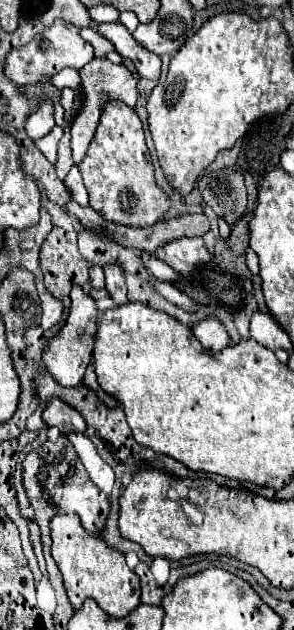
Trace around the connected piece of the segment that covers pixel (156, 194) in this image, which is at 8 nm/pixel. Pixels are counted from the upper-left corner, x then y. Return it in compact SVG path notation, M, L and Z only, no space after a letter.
M106 100L102 104L102 114L100 114L96 134L86 150L84 160L78 164L78 168L82 174L84 186L90 194L90 206L94 210L98 210L110 222L118 222L118 224L126 224L126 226L152 226L170 208L168 194L162 188L158 188L158 184L154 180L154 166L150 162L150 152L144 142L142 122L136 116L136 112L120 100L110 100L110 102Z

